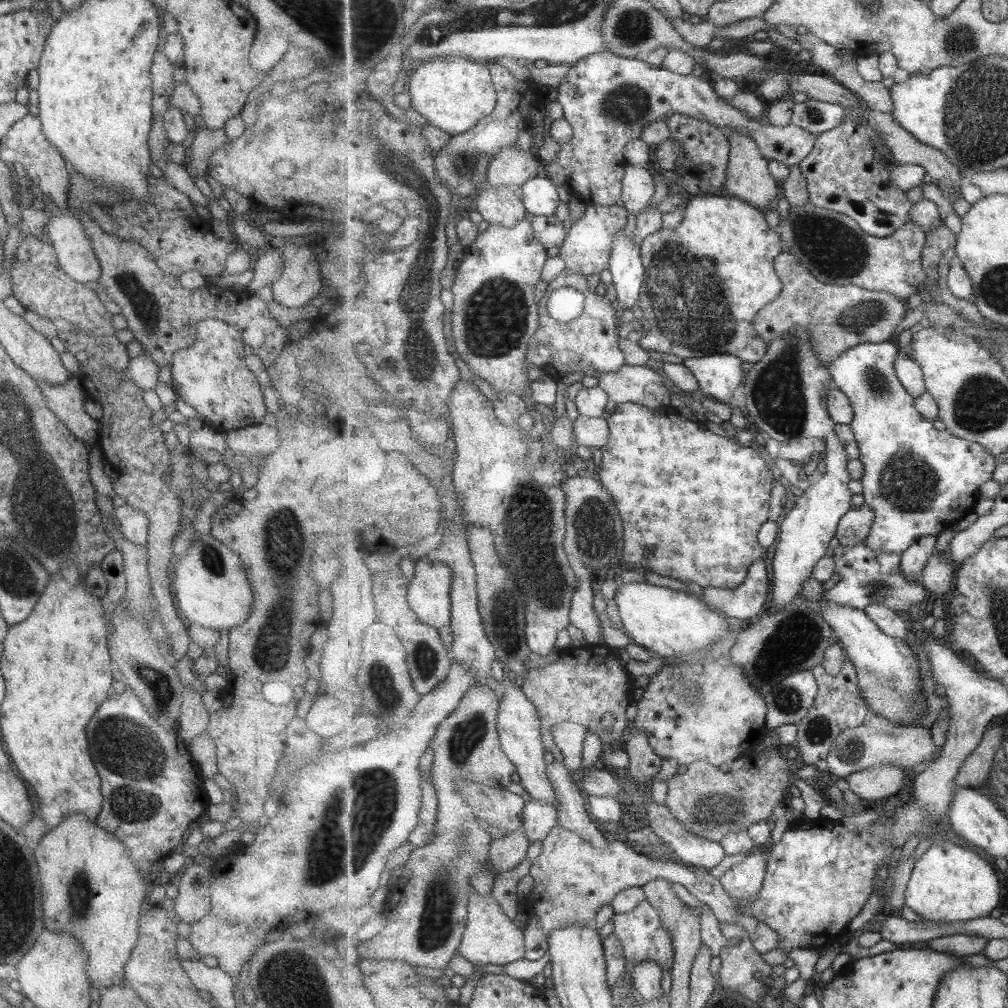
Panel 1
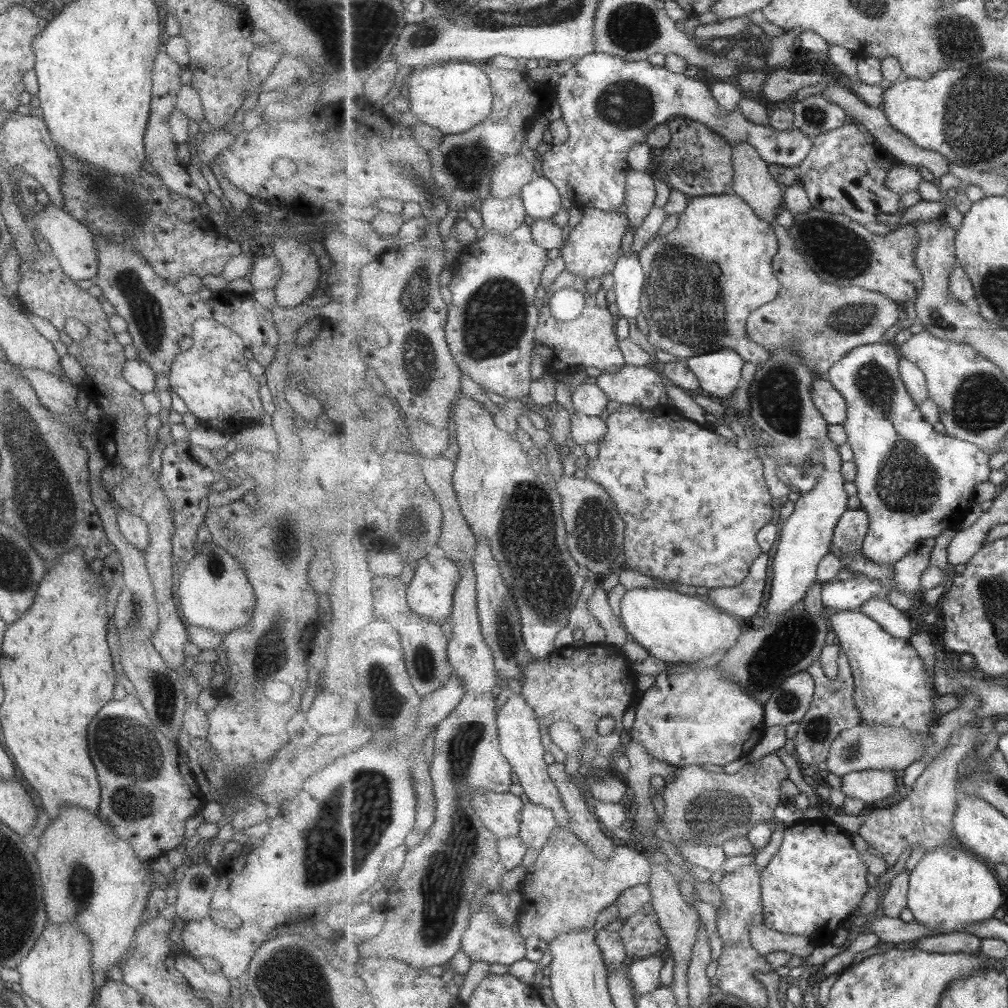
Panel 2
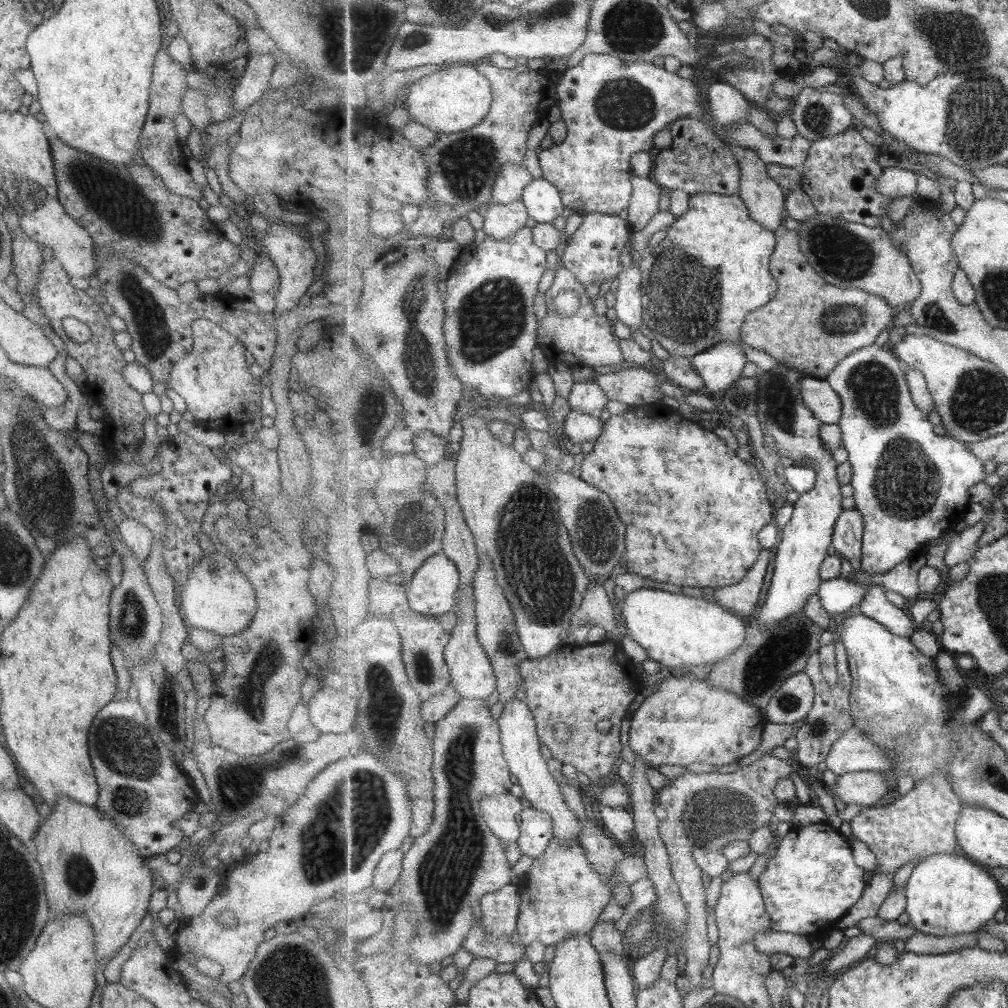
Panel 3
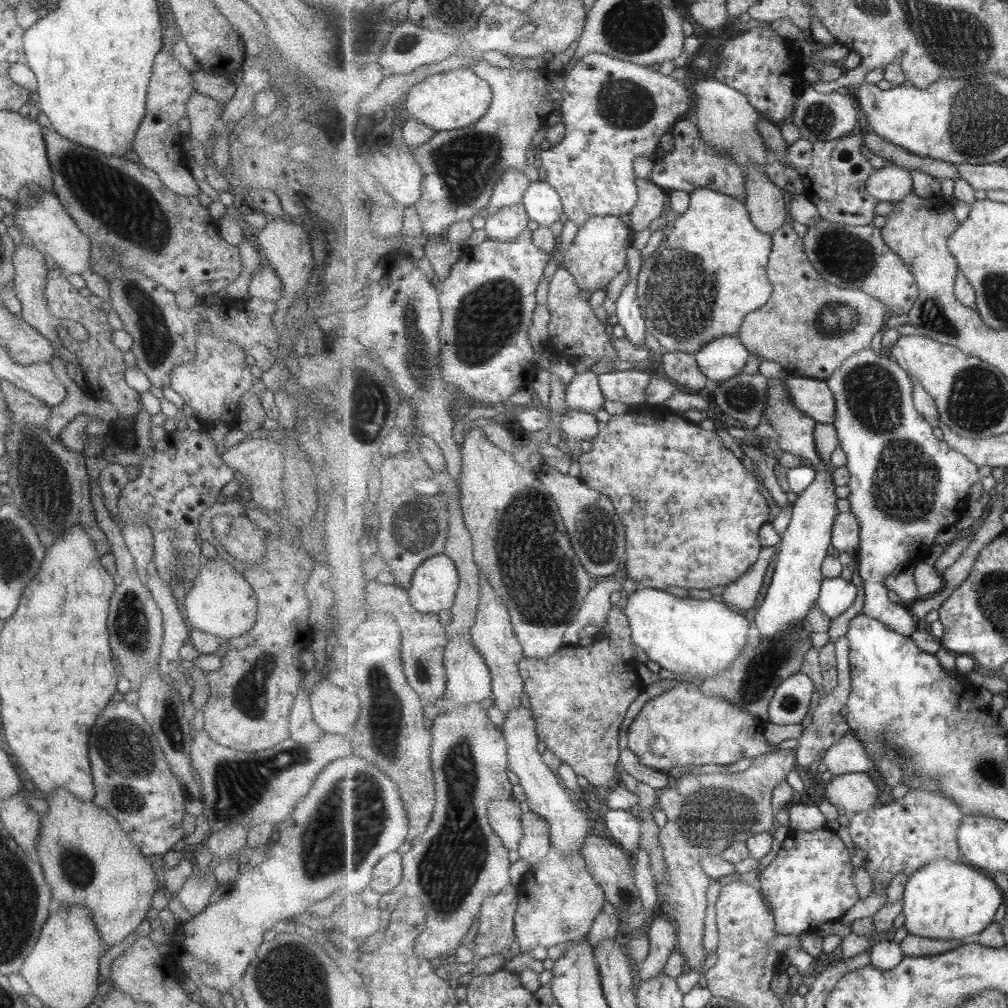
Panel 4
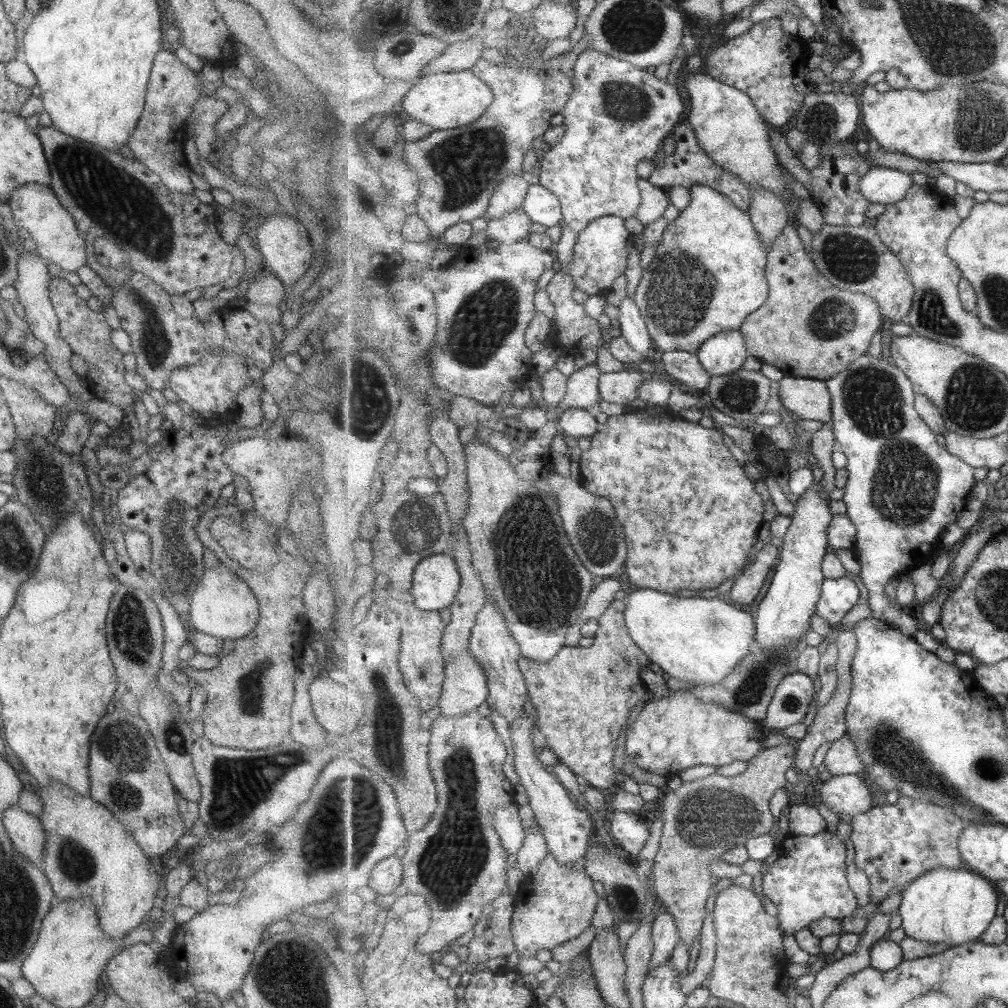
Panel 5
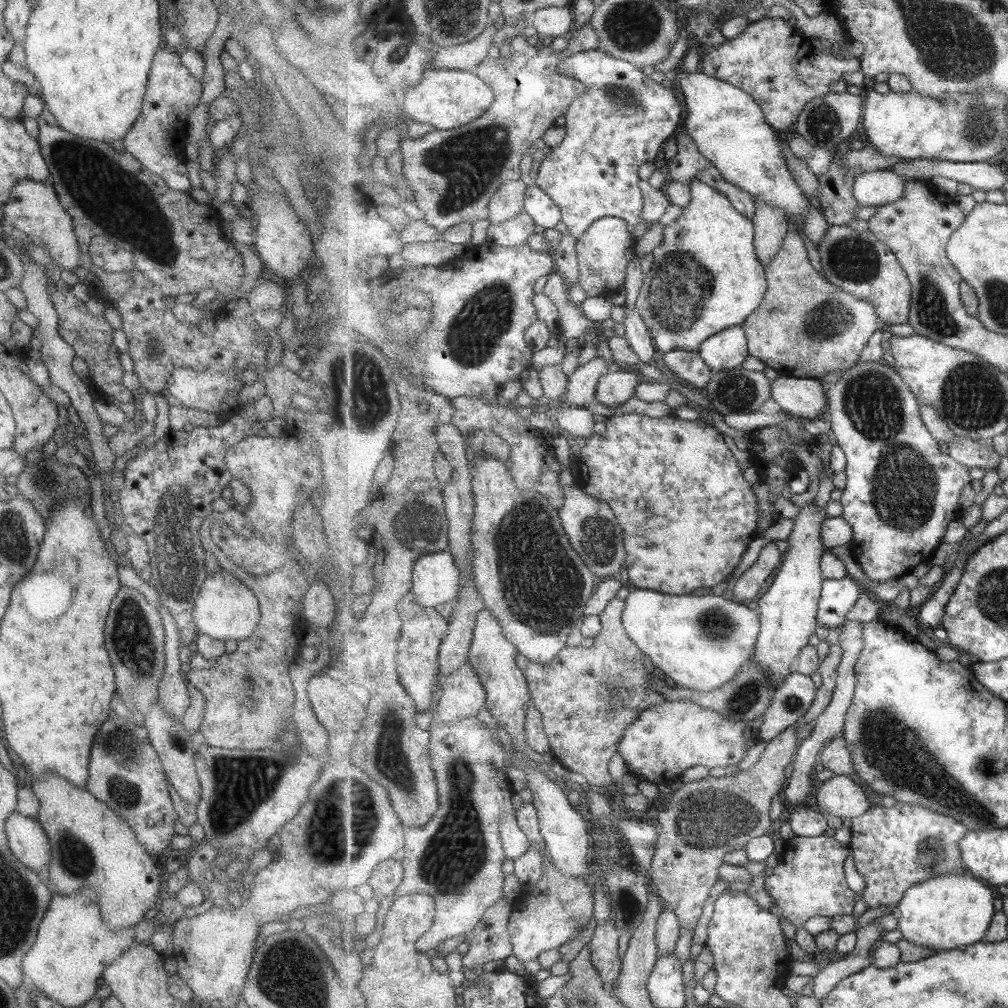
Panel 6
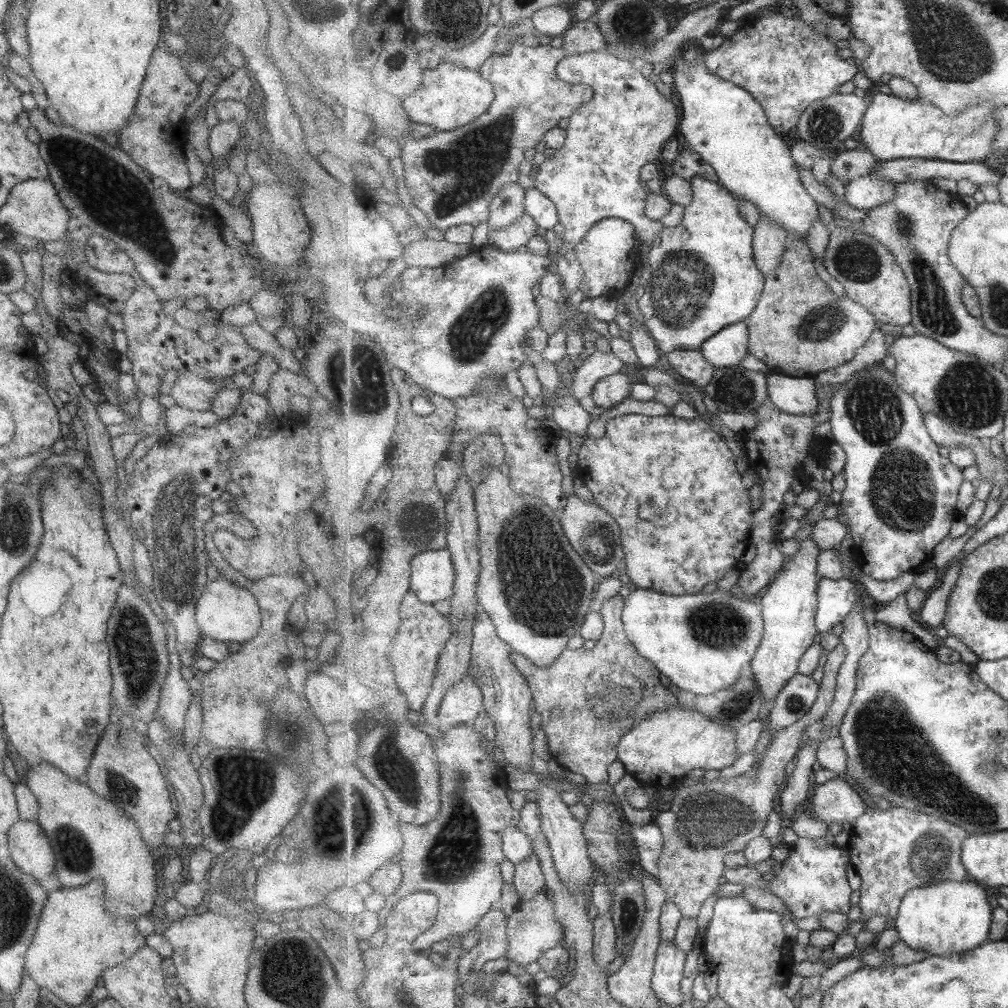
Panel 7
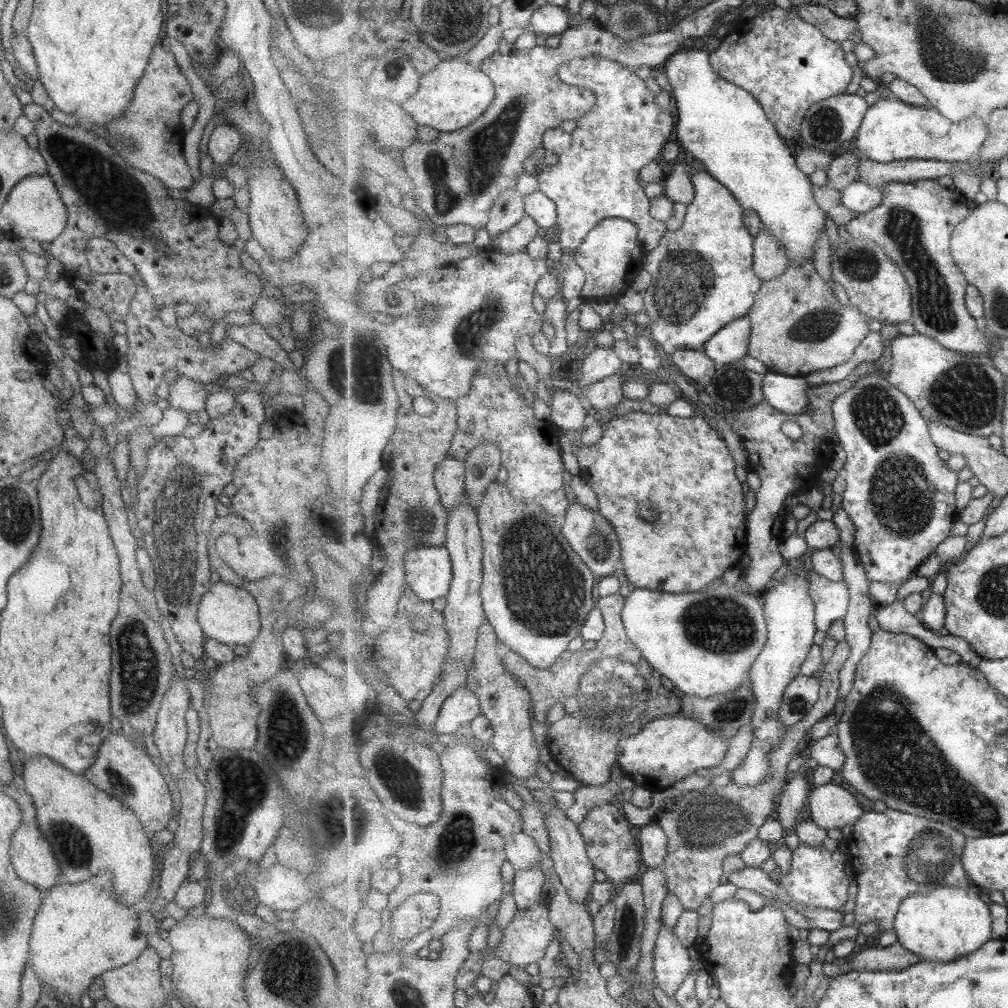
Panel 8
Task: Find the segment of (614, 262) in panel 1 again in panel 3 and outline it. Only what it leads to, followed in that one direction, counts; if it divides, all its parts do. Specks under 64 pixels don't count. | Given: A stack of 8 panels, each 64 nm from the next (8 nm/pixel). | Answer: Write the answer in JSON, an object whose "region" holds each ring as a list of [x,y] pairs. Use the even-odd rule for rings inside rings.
{"region":[[[630,264],[617,276],[616,304],[617,319],[632,332],[641,330],[644,322],[643,292],[641,292],[641,270],[637,264]]]}

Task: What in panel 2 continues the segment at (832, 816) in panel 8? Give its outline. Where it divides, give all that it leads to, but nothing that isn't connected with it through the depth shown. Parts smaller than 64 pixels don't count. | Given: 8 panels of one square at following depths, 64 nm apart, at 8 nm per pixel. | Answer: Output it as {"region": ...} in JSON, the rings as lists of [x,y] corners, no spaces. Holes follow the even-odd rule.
{"region":[[[865,770],[849,772],[841,777],[841,791],[846,798],[858,798],[867,804],[875,804],[891,796],[897,788],[895,770]]]}

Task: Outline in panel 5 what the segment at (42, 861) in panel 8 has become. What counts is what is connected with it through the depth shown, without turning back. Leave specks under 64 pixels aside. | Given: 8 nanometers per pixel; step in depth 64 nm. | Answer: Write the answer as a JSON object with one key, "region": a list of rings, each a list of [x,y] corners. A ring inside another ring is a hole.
{"region":[[[12,804],[3,811],[2,825],[13,848],[29,862],[40,864],[44,855],[45,835],[37,815]]]}

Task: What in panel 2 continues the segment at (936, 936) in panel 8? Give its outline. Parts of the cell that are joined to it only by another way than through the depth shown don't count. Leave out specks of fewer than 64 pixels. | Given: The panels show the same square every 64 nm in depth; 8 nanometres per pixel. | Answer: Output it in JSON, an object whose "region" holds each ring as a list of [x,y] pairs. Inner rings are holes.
{"region":[[[940,846],[919,860],[911,871],[908,908],[914,921],[920,922],[937,933],[964,932],[972,924],[993,919],[995,912],[1003,906],[1003,890],[997,876],[977,856],[969,852]]]}

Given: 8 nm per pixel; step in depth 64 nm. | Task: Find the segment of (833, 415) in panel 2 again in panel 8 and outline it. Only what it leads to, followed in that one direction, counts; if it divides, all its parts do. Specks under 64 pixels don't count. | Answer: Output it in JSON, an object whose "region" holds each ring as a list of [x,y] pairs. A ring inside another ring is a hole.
{"region":[[[768,370],[763,379],[763,393],[776,413],[795,416],[809,412],[809,385],[804,377]]]}

